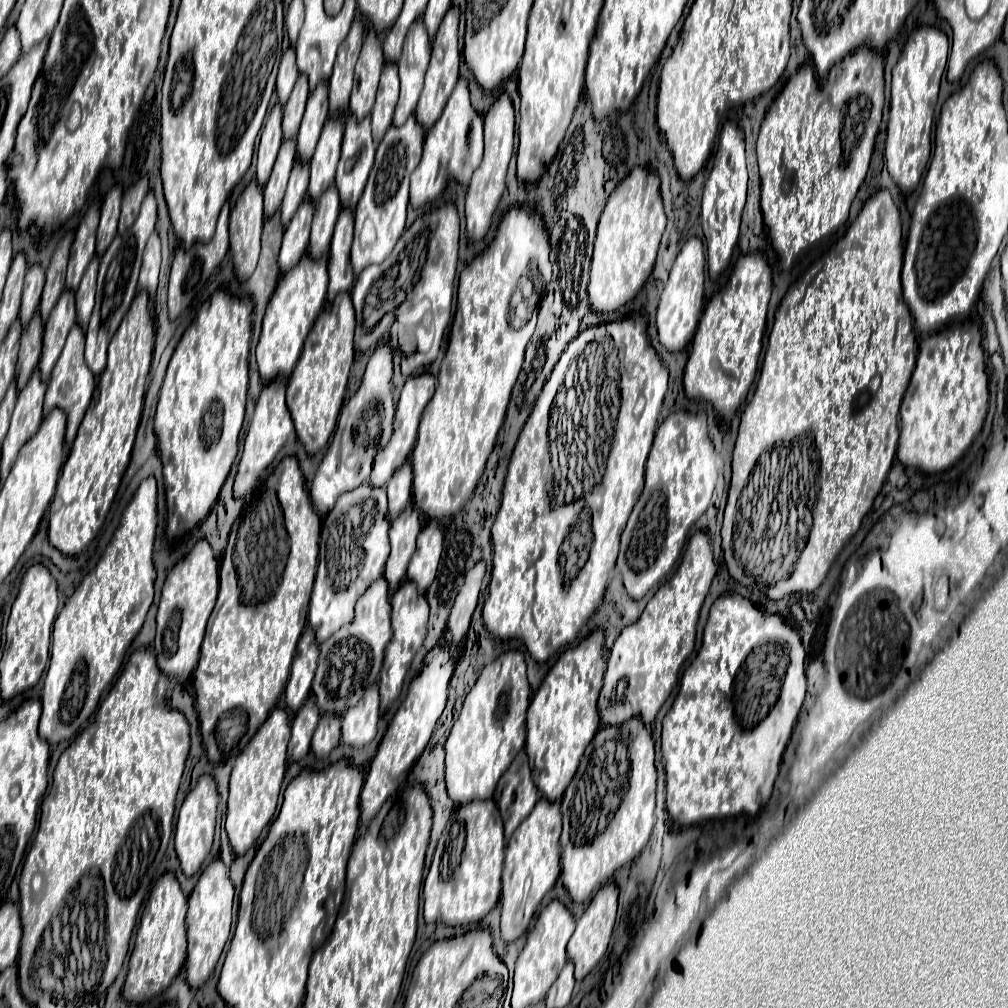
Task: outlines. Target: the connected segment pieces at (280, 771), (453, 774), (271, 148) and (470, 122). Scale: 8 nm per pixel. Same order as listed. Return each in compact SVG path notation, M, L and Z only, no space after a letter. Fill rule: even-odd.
M274 708L266 722L258 728L248 746L236 756L230 778L230 796L228 796L228 816L226 832L236 854L244 854L262 834L264 826L272 820L276 812L276 802L280 794L280 784L286 772L288 756L286 746L290 738L290 720L286 710Z
M522 652L500 654L480 672L444 745L445 783L458 806L492 798L500 776L524 746L528 704L530 686Z
M274 104L270 114L266 116L264 130L262 130L260 144L258 144L258 170L256 170L256 178L258 178L260 186L264 186L268 182L268 174L272 172L278 148L282 144L280 122L282 122L282 106Z
M460 78L452 96L448 98L442 116L438 122L428 130L424 140L424 152L418 168L412 172L410 178L410 202L414 208L424 206L426 202L436 200L448 180L460 180L466 187L470 183L470 176L479 166L484 151L483 116L480 116L470 104L470 90L468 80Z

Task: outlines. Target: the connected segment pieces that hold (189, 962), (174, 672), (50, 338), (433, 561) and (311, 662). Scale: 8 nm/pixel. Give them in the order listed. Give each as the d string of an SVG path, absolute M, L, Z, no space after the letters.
M212 860L204 872L200 874L190 898L188 898L188 916L186 916L186 932L188 932L188 958L186 958L186 982L192 988L198 988L212 974L222 948L230 934L232 922L232 898L234 886L228 878L228 868L222 860Z
M206 540L196 546L168 572L162 586L158 614L156 614L156 640L154 650L160 670L168 678L190 678L200 654L204 628L216 604L218 594L218 562Z
M66 288L56 306L52 308L52 314L46 322L46 332L44 332L44 348L42 348L42 358L40 358L40 374L44 380L50 378L52 366L56 364L62 346L66 342L68 330L72 328L72 324L76 322L76 308L74 308L74 292L70 288Z
M428 522L416 542L416 552L408 566L408 578L416 582L418 590L424 594L437 575L438 566L443 555L444 533L438 522Z
M310 628L302 632L294 662L290 668L290 678L284 694L286 694L286 706L292 712L296 712L310 696L310 686L312 686L316 662L318 662L318 644L314 642L314 636L316 634Z

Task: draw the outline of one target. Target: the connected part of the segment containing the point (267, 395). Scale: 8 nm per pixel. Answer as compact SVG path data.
M280 378L272 380L268 386L264 386L264 390L260 392L260 398L256 402L256 410L244 440L244 452L238 464L238 474L236 474L236 482L234 482L234 496L248 496L250 490L258 484L260 474L272 464L274 456L278 454L278 450L284 446L288 434L294 430L290 412L286 408L286 386Z

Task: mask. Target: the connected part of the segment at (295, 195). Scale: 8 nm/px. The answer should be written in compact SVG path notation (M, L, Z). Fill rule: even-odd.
M296 160L292 174L290 174L290 182L284 194L284 202L282 202L282 224L286 226L292 218L292 214L296 212L296 206L300 206L300 202L306 198L306 190L308 190L308 164L304 160Z

